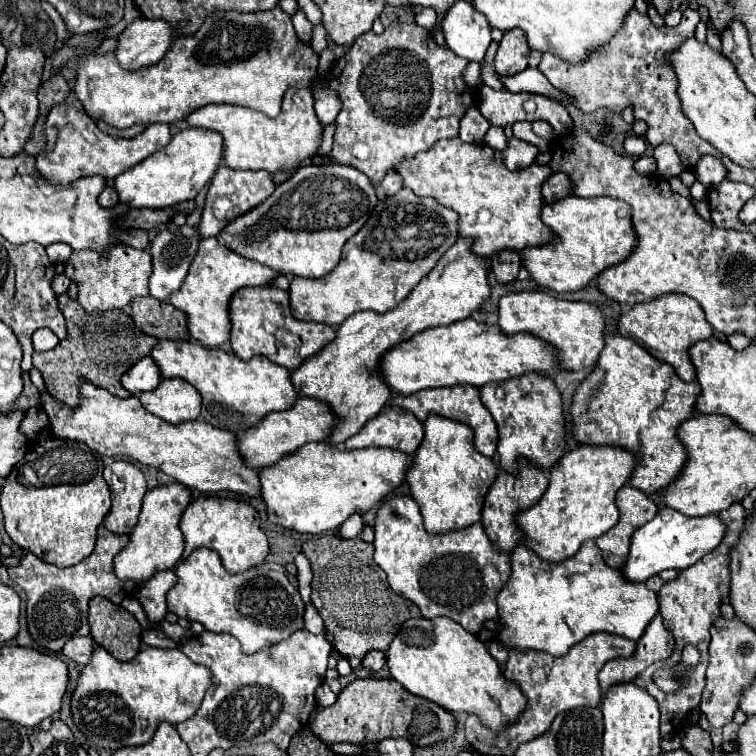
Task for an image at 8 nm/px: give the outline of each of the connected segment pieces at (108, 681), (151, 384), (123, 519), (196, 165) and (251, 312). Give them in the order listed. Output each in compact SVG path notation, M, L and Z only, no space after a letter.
M97 645L93 659L81 671L71 697L71 711L75 725L95 747L117 751L129 745L145 745L163 721L177 725L193 717L209 685L209 669L193 663L179 649L145 647L135 659L123 663Z
M143 357L123 375L123 387L131 393L151 391L161 383L161 373L151 357Z
M113 461L105 467L103 477L109 483L113 499L113 507L105 517L103 525L115 535L129 535L137 525L141 513L141 499L147 493L145 477L135 465L127 461Z
M189 127L177 133L167 147L149 155L139 165L121 173L115 179L115 189L121 203L129 207L149 207L165 209L181 201L195 199L205 183L215 175L217 167L223 161L223 135L209 129Z
M257 287L237 291L231 299L229 315L233 323L231 347L233 353L243 361L255 355L265 355L273 363L293 371L307 357L319 353L327 343L335 339L335 329L325 323L297 321L289 309L289 293L277 287Z

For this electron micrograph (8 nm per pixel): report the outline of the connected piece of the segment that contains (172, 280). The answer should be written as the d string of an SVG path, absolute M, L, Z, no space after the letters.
M179 227L175 233L161 231L153 245L153 275L149 279L151 297L167 301L175 291L181 289L181 283L189 271L189 265L197 253L199 235L195 227Z

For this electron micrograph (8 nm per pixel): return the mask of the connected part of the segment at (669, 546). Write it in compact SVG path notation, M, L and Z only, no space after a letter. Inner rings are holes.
M661 507L657 515L645 523L641 529L635 531L629 559L623 567L623 575L629 581L647 581L651 575L657 575L663 569L677 569L683 571L697 563L703 555L711 553L721 539L725 537L725 523L719 515L705 515L705 517L687 517L671 507Z

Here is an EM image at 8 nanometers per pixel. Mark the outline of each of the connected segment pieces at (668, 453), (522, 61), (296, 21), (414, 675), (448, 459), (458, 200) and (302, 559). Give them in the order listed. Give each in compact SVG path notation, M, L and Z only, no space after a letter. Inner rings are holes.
M621 335L605 337L605 349L601 351L597 367L605 369L603 381L595 387L593 373L577 389L571 405L573 419L567 423L567 429L579 443L625 447L641 455L631 485L649 495L661 495L687 463L687 451L677 437L677 429L683 421L695 415L701 385L697 381L681 381L669 363L657 361L639 343Z
M511 29L503 33L499 43L499 51L495 55L495 73L501 77L517 75L527 69L527 59L531 55L531 47L527 43L527 35L521 29Z
M299 7L297 13L293 15L293 27L295 27L297 37L299 37L301 41L305 41L305 43L311 41L311 29L313 29L313 25L311 25L309 21L305 21L305 13L301 11L301 7Z
M437 617L433 621L429 619L405 621L387 651L387 667L391 677L399 681L413 695L425 697L449 711L463 711L469 715L477 715L485 727L497 733L509 727L509 723L515 723L527 707L525 705L527 697L523 695L517 683L503 677L501 665L489 655L487 645L481 639L477 639L477 635L465 631L459 623L455 623L449 617Z
M429 415L425 421L425 439L413 455L413 465L407 471L411 495L421 507L427 533L447 533L465 529L481 521L483 501L499 473L499 465L481 455L473 445L473 429L463 423Z
M443 139L441 143L435 143L429 151L401 163L397 171L403 177L403 185L409 187L415 195L433 197L445 207L455 207L455 211L459 213L459 233L463 237L475 237L473 251L477 255L491 257L505 249L523 251L527 247L547 245L555 237L553 231L549 231L549 227L541 221L541 207L545 205L541 185L553 175L553 169L549 169L549 165L533 163L521 171L509 171L501 163L501 153L493 151L487 145L471 145L461 139Z
M297 553L295 565L297 565L297 581L299 581L299 593L301 593L301 599L303 599L305 603L309 603L309 595L311 595L311 579L313 579L313 571L311 571L309 559L307 559L303 553Z

